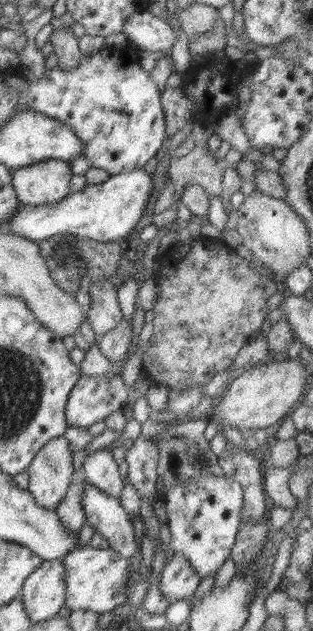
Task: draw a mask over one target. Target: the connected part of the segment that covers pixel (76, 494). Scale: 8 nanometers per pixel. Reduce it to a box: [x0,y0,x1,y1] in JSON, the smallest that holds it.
[55,471,86,535]

